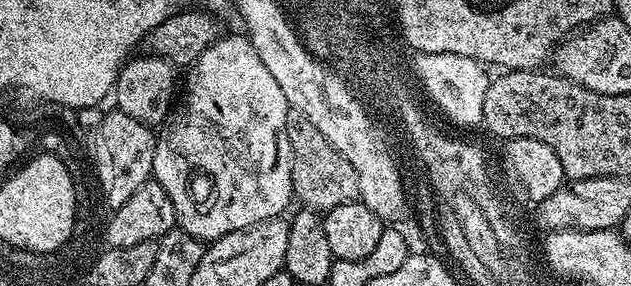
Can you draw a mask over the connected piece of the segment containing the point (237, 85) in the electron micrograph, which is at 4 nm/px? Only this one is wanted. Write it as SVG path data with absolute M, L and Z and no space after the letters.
M222 36L211 47L207 47L207 51L203 51L203 55L199 55L197 61L193 62L188 70L190 73L189 82L185 85L185 101L178 100L174 104L173 108L169 110L169 116L165 118L157 133L152 180L157 181L159 187L163 187L163 191L167 191L167 199L171 199L171 203L175 207L176 224L187 235L206 243L217 241L223 235L231 235L235 231L243 231L255 223L263 223L272 217L280 217L286 212L284 209L288 207L289 201L294 200L291 160L277 161L277 156L283 153L283 134L285 120L290 110L289 104L283 95L283 90L279 88L279 83L275 83L271 71L267 71L267 67L263 67L263 59L259 59L259 55L255 55L255 47L249 42L248 36L240 36Z

